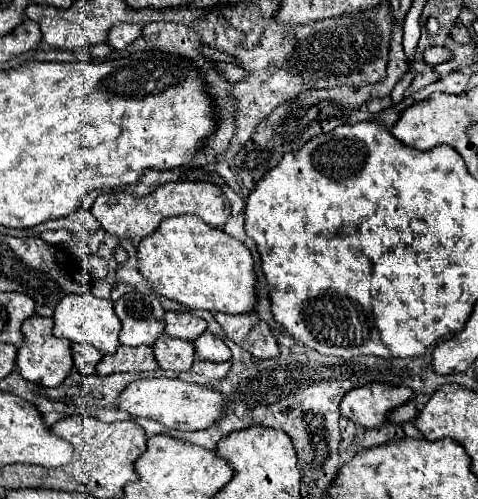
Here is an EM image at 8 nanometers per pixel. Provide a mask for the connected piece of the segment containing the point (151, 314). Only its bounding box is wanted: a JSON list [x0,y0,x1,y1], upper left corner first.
[114,292,164,346]

